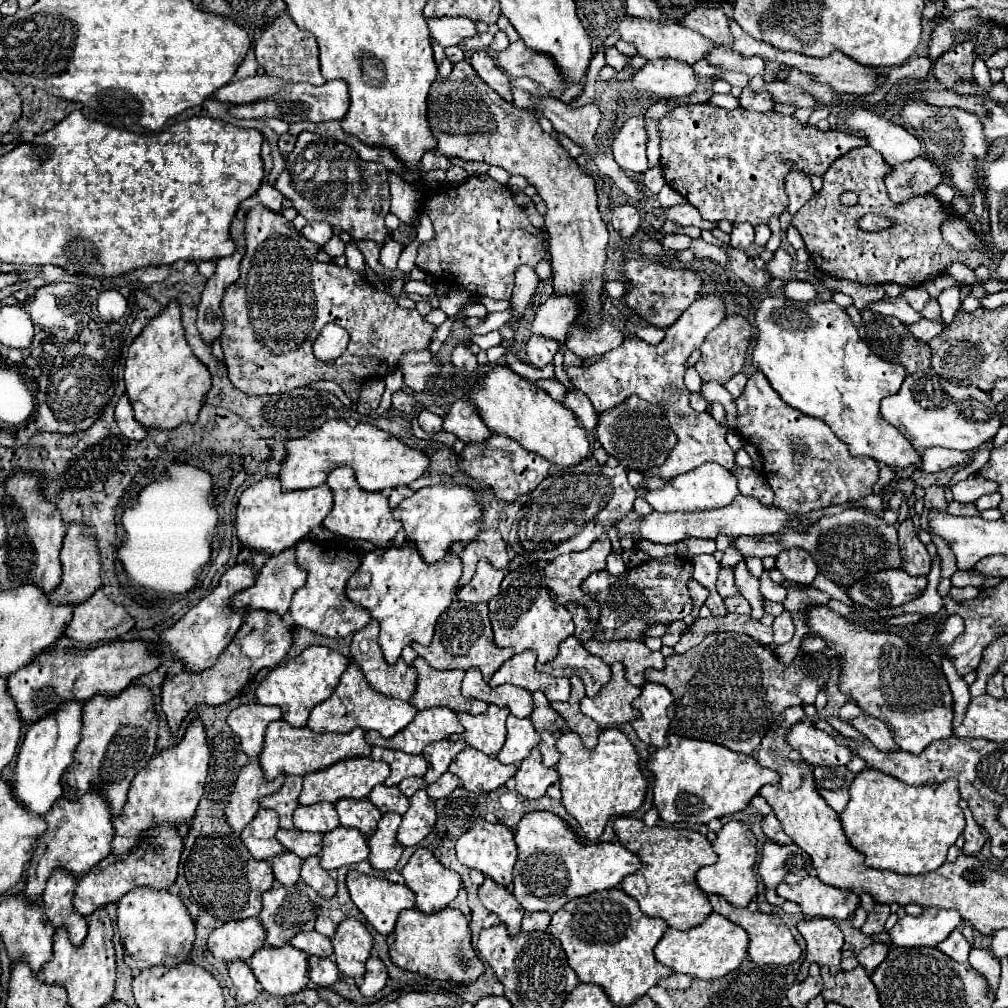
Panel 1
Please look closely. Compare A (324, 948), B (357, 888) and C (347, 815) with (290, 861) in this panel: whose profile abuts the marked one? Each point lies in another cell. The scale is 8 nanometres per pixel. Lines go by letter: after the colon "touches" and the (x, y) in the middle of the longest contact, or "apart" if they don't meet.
A: apart
B: apart
C: apart

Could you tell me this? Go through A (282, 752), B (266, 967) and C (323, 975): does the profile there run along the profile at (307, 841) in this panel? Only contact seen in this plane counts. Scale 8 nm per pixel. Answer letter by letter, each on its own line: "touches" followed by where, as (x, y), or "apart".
A: apart
B: apart
C: apart

